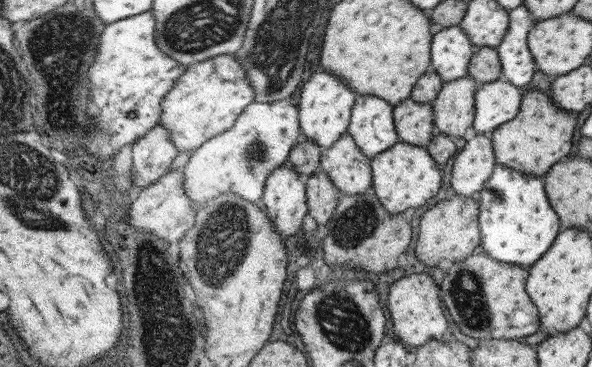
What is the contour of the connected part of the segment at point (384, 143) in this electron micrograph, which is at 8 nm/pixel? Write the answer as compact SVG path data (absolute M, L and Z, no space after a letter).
M356 95L347 134L368 158L392 147L398 136L392 121L392 105L376 95Z

